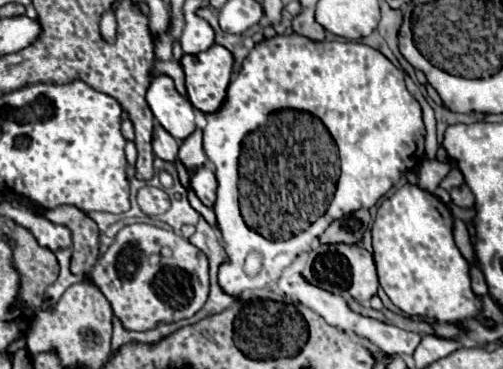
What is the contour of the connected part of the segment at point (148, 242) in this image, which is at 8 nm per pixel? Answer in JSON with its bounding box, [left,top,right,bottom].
[92,225,208,331]

